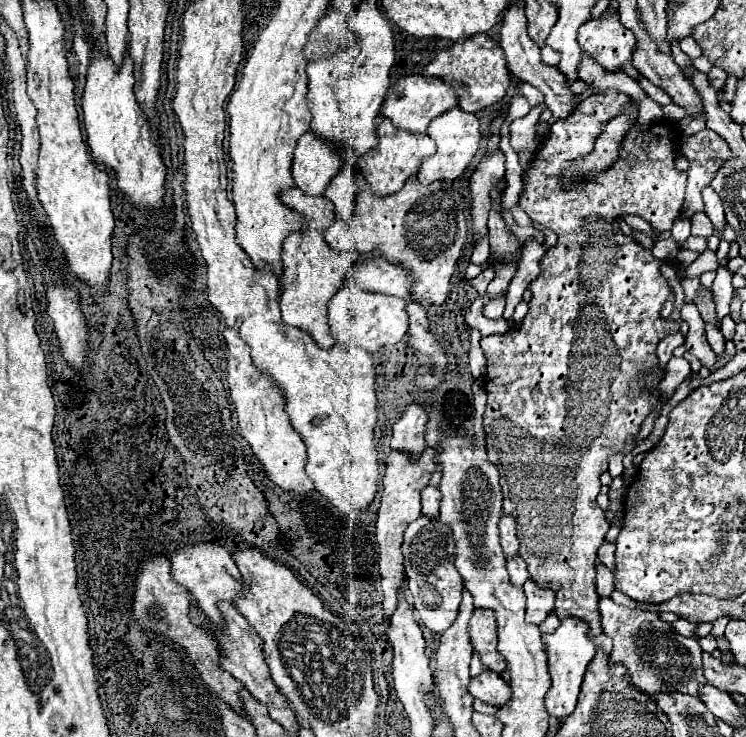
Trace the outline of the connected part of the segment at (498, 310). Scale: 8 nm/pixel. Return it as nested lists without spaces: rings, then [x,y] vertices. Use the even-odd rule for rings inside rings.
[[[493,300],[485,305],[483,314],[489,319],[499,319],[502,317],[504,309],[505,300]]]

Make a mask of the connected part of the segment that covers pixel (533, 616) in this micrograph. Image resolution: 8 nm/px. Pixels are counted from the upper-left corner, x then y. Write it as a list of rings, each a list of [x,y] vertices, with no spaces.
[[[526,580],[524,594],[526,594],[526,620],[528,624],[540,626],[546,620],[546,616],[554,610],[556,595],[550,588],[540,588],[532,584],[532,580]]]

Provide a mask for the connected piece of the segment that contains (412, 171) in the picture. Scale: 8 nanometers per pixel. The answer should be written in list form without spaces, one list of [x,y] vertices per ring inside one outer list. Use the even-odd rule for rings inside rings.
[[[382,120],[382,124],[378,126],[378,140],[380,140],[378,152],[362,158],[362,172],[364,172],[366,180],[370,182],[372,190],[376,192],[376,196],[390,196],[390,194],[398,192],[410,176],[416,176],[420,160],[424,156],[430,156],[432,150],[436,150],[430,136],[410,134],[406,130],[396,128],[390,120]]]

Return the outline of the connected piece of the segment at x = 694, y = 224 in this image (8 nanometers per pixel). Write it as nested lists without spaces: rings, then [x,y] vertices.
[[[698,212],[692,216],[691,222],[691,235],[701,236],[707,238],[714,232],[714,226],[710,222],[710,218],[704,212]]]

